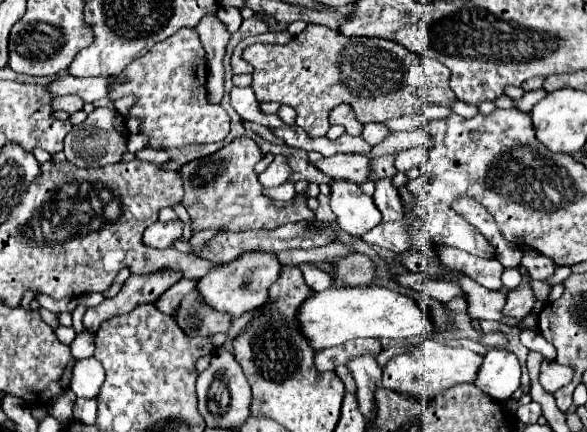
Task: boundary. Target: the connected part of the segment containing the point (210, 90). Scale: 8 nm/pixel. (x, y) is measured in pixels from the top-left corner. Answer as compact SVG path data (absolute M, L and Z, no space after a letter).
M205 16L197 26L197 34L201 38L203 50L207 54L207 98L213 104L221 104L223 98L223 56L225 46L229 42L229 32L219 22L217 16Z

